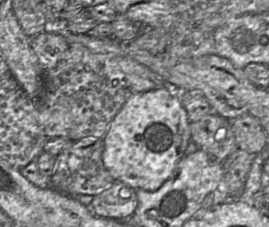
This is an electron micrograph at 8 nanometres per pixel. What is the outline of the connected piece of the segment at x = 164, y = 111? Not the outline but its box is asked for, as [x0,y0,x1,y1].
[103,85,192,191]

